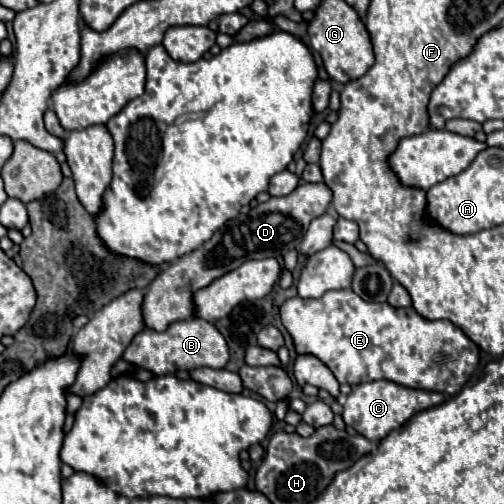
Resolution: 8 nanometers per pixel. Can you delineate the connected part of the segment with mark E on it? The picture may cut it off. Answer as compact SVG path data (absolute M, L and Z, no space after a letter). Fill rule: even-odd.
M330 290L316 300L304 300L300 296L282 304L282 324L294 338L298 354L314 354L336 376L340 384L362 384L374 380L392 380L408 388L436 390L442 394L456 394L462 384L474 374L480 362L480 348L464 336L464 332L450 320L426 320L412 306L394 308L388 302L366 302L354 290Z

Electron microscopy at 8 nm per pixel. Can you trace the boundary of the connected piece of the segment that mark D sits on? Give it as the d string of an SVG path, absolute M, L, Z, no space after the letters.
M304 182L290 196L270 198L268 202L262 202L256 208L252 208L246 216L240 214L238 218L228 220L206 244L172 262L148 286L142 300L142 320L146 328L154 328L156 332L162 332L162 328L166 328L166 324L172 324L174 320L190 320L194 314L194 306L192 306L194 292L208 286L212 280L220 278L222 274L238 268L244 260L268 258L268 256L282 260L286 250L300 246L302 236L306 234L310 222L316 216L326 214L330 202L332 202L332 192L324 182L322 184Z

